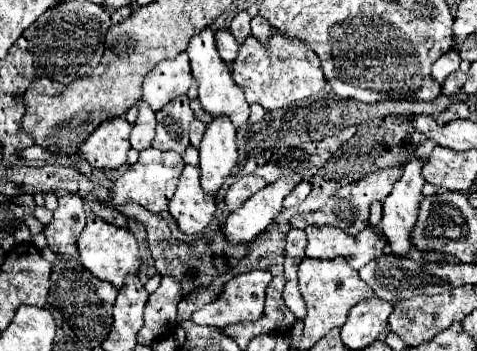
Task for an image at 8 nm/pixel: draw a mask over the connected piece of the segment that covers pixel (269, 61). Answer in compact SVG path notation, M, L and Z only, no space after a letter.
M275 29L267 45L261 45L255 37L249 37L241 45L231 73L235 83L245 91L245 99L249 101L249 105L257 103L267 111L287 107L299 99L315 95L325 85L319 57L309 47L301 45L301 41L293 41Z

